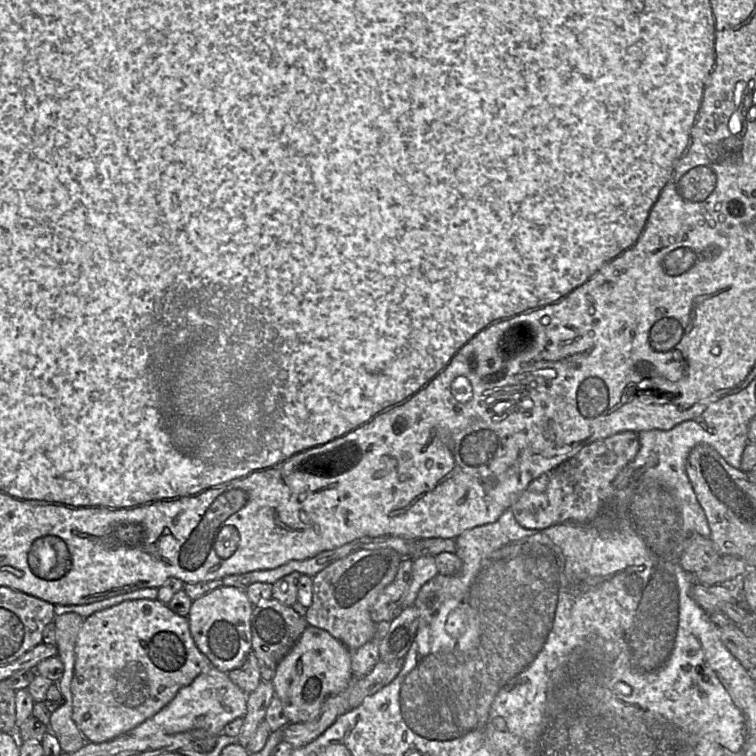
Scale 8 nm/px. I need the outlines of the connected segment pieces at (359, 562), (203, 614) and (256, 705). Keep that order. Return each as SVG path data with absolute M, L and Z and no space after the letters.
M390 548L359 550L339 559L316 574L313 579L312 604L307 609L308 625L321 628L342 642L349 650L356 650L373 639L377 624L371 619L371 609L379 594L395 578L403 557Z
M221 586L192 602L187 616L190 632L213 667L228 673L240 666L252 651L253 608L246 591L233 586Z
M263 680L253 692L247 695L247 712L244 716L244 725L238 736L240 743L245 747L263 721L274 696L275 691L272 682Z

